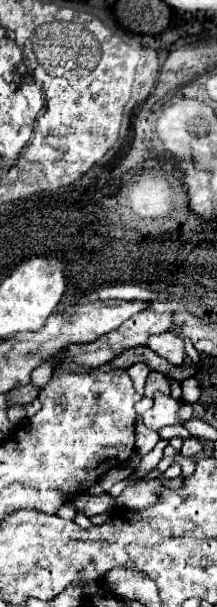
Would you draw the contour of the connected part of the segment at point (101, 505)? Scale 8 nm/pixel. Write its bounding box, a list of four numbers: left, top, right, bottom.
[73,492,115,516]

